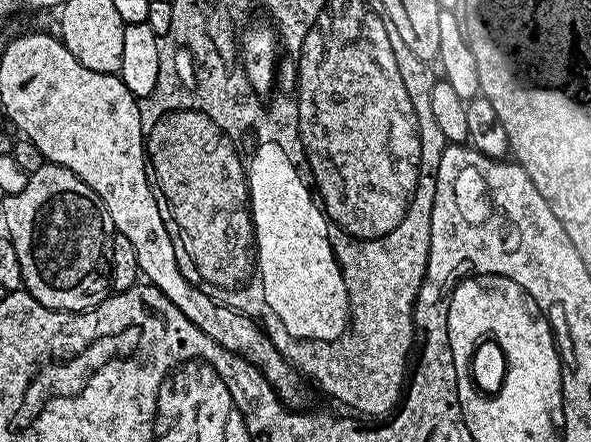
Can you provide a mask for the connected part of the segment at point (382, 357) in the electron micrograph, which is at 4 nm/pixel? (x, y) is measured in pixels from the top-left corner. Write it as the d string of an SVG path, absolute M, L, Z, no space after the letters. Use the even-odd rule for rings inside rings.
M391 26L389 31L398 56L398 69L410 85L412 106L417 109L418 119L422 121L425 164L421 169L422 187L402 228L380 242L366 244L366 248L354 248L354 252L362 252L359 270L363 276L332 278L329 245L325 244L325 224L317 208L309 206L306 190L297 178L295 167L286 161L281 148L263 145L262 152L258 152L258 160L262 160L262 164L254 164L254 168L258 168L258 172L254 172L254 216L258 216L258 244L262 244L266 295L291 332L299 336L328 337L340 330L342 320L324 320L324 324L318 320L312 322L312 316L320 314L314 308L324 302L324 308L328 304L328 310L334 310L328 312L328 318L344 316L346 294L343 287L346 284L350 292L354 292L354 312L358 312L358 316L354 316L354 336L346 340L346 344L350 344L346 360L350 360L350 374L362 372L362 380L334 378L328 385L336 395L342 396L348 407L355 408L350 410L366 418L389 417L399 407L404 395L408 361L411 359L410 347L413 349L416 344L414 303L426 273L430 249L430 223L436 194L434 175L438 172L442 151L448 143L444 134L440 134L440 126L436 126L436 118L432 118L430 95L435 73L430 73L426 69L429 67L402 44L400 34L396 34L396 26Z

